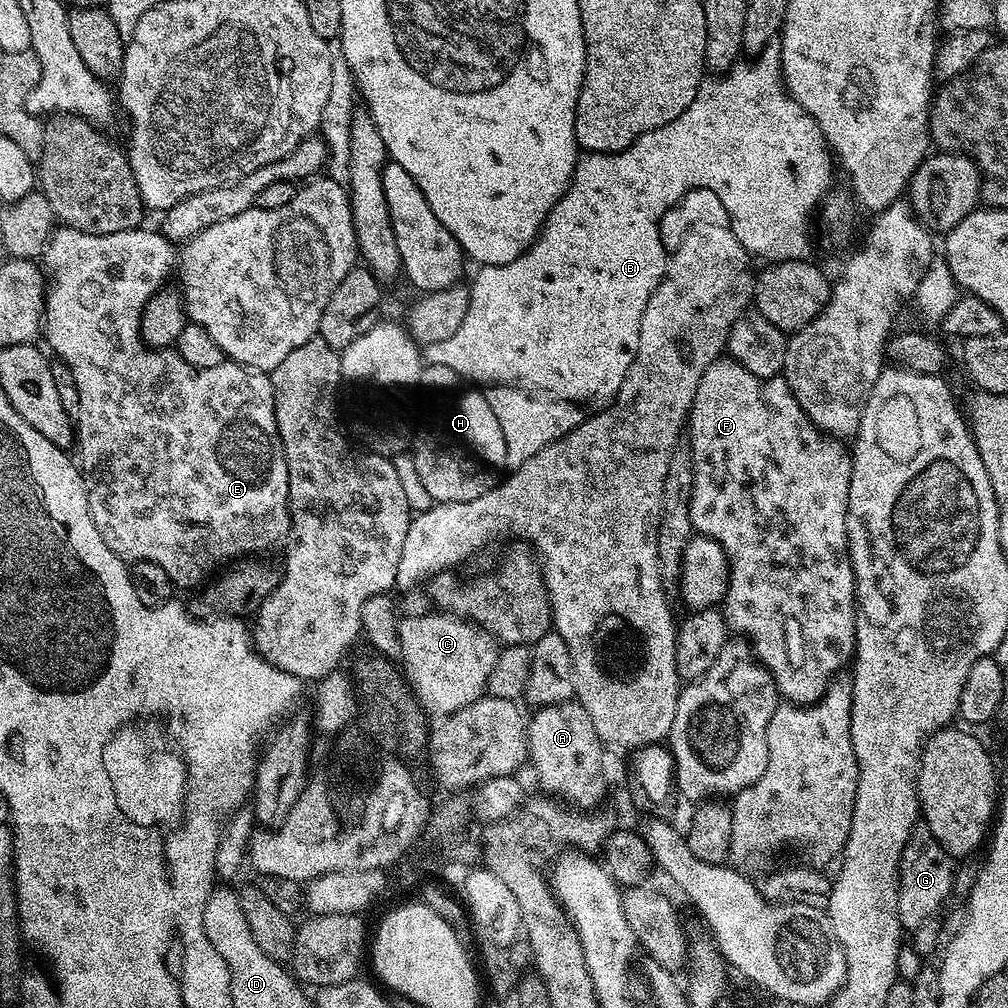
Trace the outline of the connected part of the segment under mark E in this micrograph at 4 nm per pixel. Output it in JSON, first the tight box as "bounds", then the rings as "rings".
{"bounds":[42,174,358,589],"rings":[[[324,174],[319,178],[309,179],[303,186],[297,187],[290,202],[286,202],[286,206],[278,206],[278,210],[266,210],[253,206],[234,218],[226,218],[202,230],[193,240],[187,241],[181,247],[184,249],[180,252],[178,288],[184,297],[184,311],[187,319],[206,329],[210,338],[218,342],[225,357],[236,363],[225,362],[209,368],[190,366],[190,362],[183,360],[179,352],[172,348],[150,348],[140,338],[140,319],[146,302],[166,284],[164,280],[166,241],[159,231],[147,232],[146,229],[147,227],[141,226],[118,234],[99,236],[79,232],[67,226],[57,227],[42,253],[43,263],[50,273],[50,283],[47,285],[44,297],[42,336],[48,339],[49,346],[56,351],[55,359],[61,360],[70,370],[70,374],[74,374],[74,382],[78,386],[78,414],[74,418],[75,447],[80,448],[78,467],[84,474],[90,518],[94,518],[94,526],[98,526],[98,534],[102,534],[102,542],[106,542],[106,546],[110,546],[110,550],[114,550],[114,554],[118,554],[125,562],[137,560],[158,562],[158,566],[162,566],[162,570],[170,574],[173,585],[177,589],[192,588],[195,584],[203,585],[221,566],[237,558],[264,554],[267,548],[274,547],[279,540],[281,543],[287,537],[290,526],[288,471],[286,470],[286,454],[282,446],[282,438],[278,434],[278,422],[274,414],[274,390],[272,377],[269,374],[276,369],[278,362],[282,362],[282,358],[286,358],[286,354],[298,350],[302,342],[310,342],[310,338],[319,333],[322,310],[326,310],[326,302],[330,302],[330,294],[334,294],[334,290],[338,290],[338,282],[342,282],[342,278],[346,278],[346,274],[350,274],[350,270],[357,267],[358,249],[352,221],[352,201],[345,185],[339,184]]]}

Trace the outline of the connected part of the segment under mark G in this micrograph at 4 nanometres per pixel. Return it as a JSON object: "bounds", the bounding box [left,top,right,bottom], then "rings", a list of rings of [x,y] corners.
{"bounds":[898,822,954,929],"rings":[[[920,822],[913,828],[910,838],[900,855],[900,897],[898,898],[898,914],[901,929],[917,928],[922,922],[933,919],[936,911],[953,895],[952,878],[954,860],[948,851],[934,838],[927,824]]]}

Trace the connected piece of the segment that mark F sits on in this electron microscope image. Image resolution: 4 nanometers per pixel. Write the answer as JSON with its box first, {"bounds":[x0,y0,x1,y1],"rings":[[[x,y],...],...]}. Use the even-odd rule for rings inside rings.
{"bounds":[686,358,856,704],"rings":[[[721,358],[715,360],[710,366],[706,366],[706,374],[702,374],[702,382],[698,382],[698,390],[694,394],[694,402],[692,410],[688,414],[686,421],[686,440],[692,446],[692,461],[694,462],[694,490],[690,498],[690,518],[692,519],[692,527],[701,536],[709,536],[714,542],[718,542],[718,546],[722,546],[722,550],[728,559],[728,589],[722,601],[722,611],[724,614],[724,622],[727,625],[729,633],[735,634],[737,637],[743,638],[750,645],[753,656],[759,660],[765,670],[772,676],[772,682],[776,686],[777,693],[789,704],[817,704],[823,697],[824,691],[828,689],[837,674],[843,673],[845,669],[853,663],[856,654],[856,579],[854,578],[854,570],[852,563],[848,557],[848,499],[850,498],[850,482],[852,481],[852,453],[843,444],[841,439],[833,438],[820,431],[815,424],[809,422],[802,410],[802,406],[798,402],[798,398],[794,398],[794,394],[790,390],[788,381],[780,376],[772,376],[768,380],[763,380],[760,376],[750,374],[750,370],[746,370],[740,365],[737,360],[731,358]]]}

